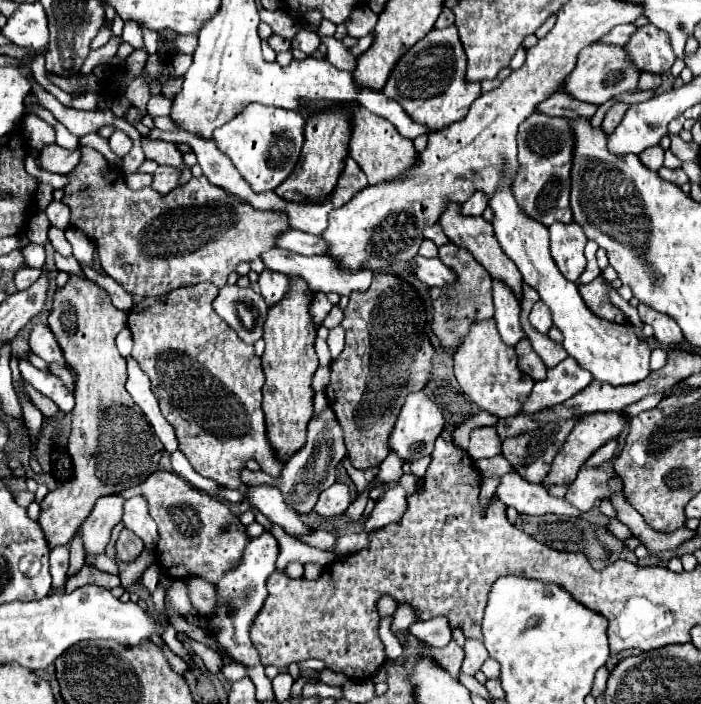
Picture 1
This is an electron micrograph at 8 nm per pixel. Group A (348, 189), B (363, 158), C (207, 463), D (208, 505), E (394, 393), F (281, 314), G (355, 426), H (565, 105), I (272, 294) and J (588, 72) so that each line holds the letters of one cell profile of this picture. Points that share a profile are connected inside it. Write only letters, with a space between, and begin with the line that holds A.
A
B
C
D
E G
F
H
I
J

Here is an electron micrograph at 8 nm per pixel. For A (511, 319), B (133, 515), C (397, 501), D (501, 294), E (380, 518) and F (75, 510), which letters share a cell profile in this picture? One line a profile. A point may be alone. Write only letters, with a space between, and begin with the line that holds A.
A D
B
C E
F

